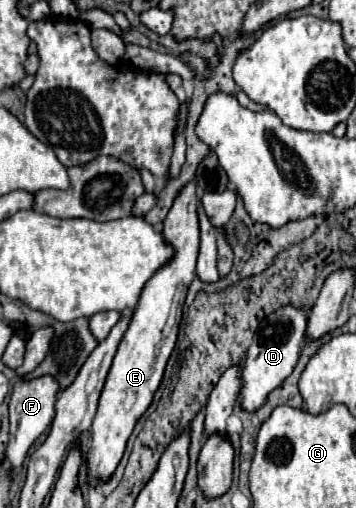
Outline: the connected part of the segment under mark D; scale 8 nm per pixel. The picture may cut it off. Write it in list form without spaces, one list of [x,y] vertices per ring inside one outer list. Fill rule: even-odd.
[[[285,305],[259,323],[259,329],[247,351],[245,367],[241,371],[241,379],[243,379],[241,405],[243,405],[243,409],[257,411],[265,403],[265,397],[277,385],[281,385],[281,381],[285,381],[285,377],[289,377],[289,373],[293,371],[293,367],[297,365],[299,355],[301,355],[301,345],[303,345],[303,339],[307,333],[307,321],[309,321],[309,313],[303,307]]]

